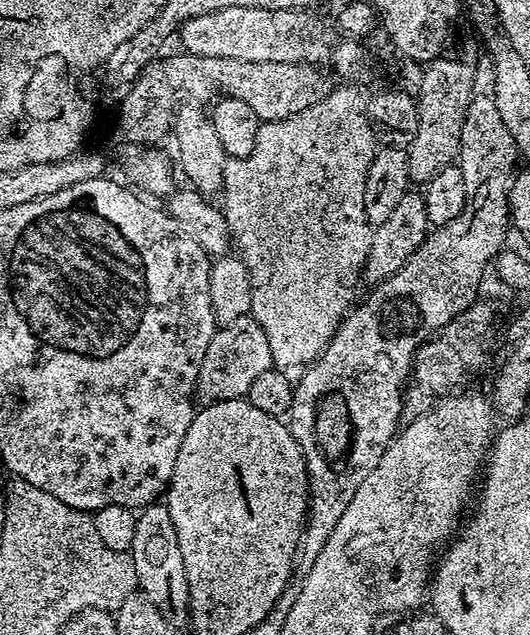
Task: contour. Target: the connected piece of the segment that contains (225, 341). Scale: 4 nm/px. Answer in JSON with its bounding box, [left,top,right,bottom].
[196,325,274,407]

